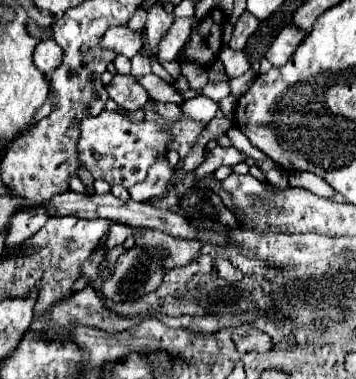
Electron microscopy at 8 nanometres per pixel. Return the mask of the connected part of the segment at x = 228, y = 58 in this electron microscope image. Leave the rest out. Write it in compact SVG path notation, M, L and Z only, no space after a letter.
M224 46L224 48L220 50L218 60L224 64L226 74L228 74L230 78L238 78L238 76L242 76L244 72L250 70L248 56L246 56L244 52L234 52L234 50L230 50L228 46Z

